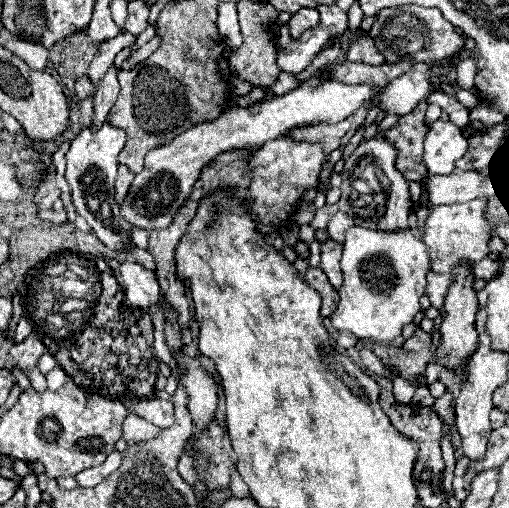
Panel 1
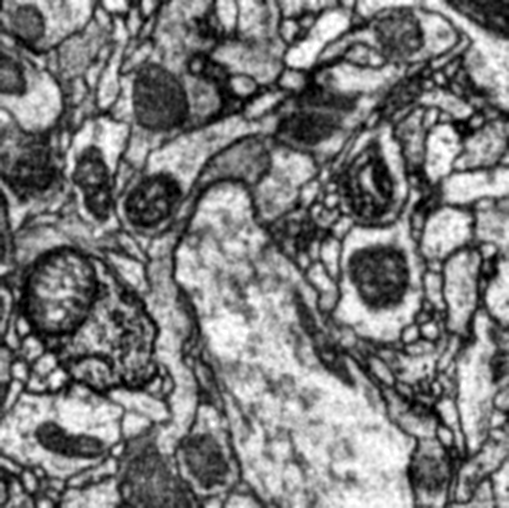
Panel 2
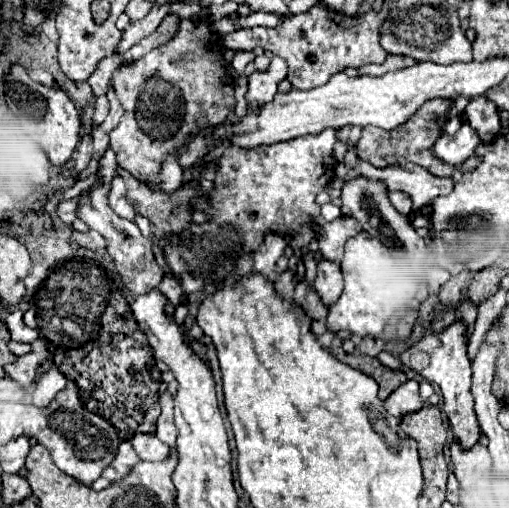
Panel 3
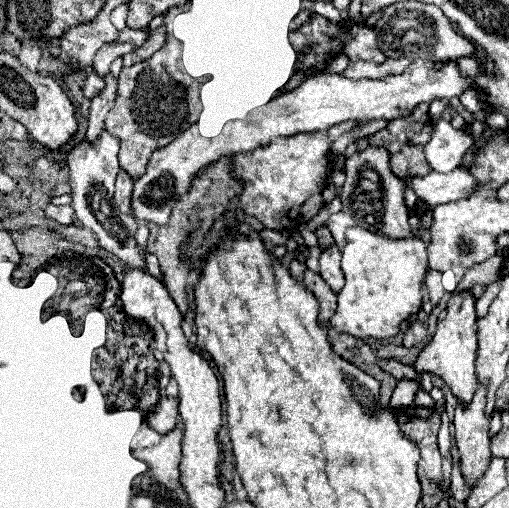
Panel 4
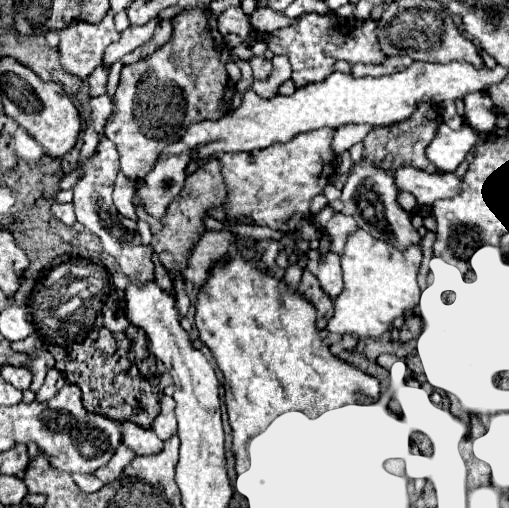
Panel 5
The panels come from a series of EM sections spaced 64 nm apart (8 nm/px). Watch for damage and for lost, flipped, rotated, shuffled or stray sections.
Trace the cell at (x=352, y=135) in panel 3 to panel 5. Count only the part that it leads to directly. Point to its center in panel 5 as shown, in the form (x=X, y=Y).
(x=347, y=136)

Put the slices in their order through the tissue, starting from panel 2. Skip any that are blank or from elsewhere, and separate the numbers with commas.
2, 1, 4, 5, 3

